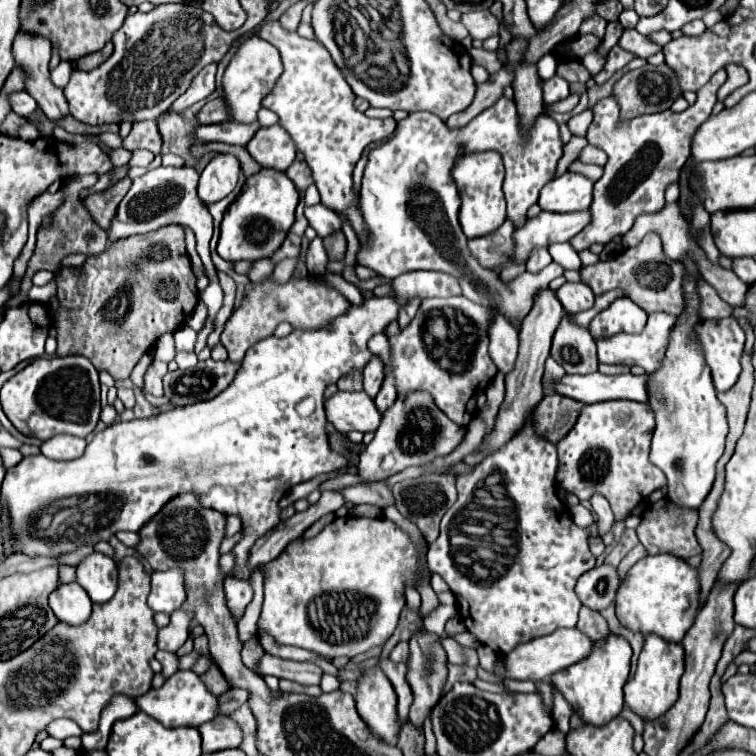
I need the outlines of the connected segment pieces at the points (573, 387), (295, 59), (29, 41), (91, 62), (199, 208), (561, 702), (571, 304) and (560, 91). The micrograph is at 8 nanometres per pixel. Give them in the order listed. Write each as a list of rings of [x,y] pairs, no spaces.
[[[592,372],[586,376],[570,376],[564,374],[556,384],[554,390],[562,396],[574,398],[584,404],[606,402],[606,400],[636,400],[646,402],[646,376],[634,374],[620,374],[620,376],[606,376],[600,372]]]
[[[280,20],[264,22],[256,36],[274,44],[284,64],[282,76],[262,106],[278,114],[280,126],[284,126],[284,130],[294,140],[296,150],[304,156],[312,170],[314,184],[320,190],[322,204],[334,212],[344,212],[358,238],[362,238],[362,232],[366,230],[358,212],[358,196],[352,192],[352,172],[364,148],[370,142],[388,138],[396,128],[396,120],[368,118],[364,112],[354,108],[352,88],[346,84],[342,72],[330,58],[330,52],[326,52],[318,40],[308,40],[298,36],[298,32],[284,30]]]
[[[20,32],[14,38],[14,58],[26,74],[26,92],[34,96],[48,120],[58,122],[68,116],[68,104],[60,88],[50,82],[48,62],[50,62],[50,40],[44,36],[34,36],[32,32]]]
[[[108,42],[102,50],[92,52],[92,54],[86,54],[86,56],[82,56],[80,60],[76,60],[76,68],[80,68],[80,70],[92,70],[92,68],[96,68],[98,64],[102,64],[110,54],[112,54],[112,44]]]
[[[160,166],[156,170],[146,172],[140,178],[134,178],[128,194],[122,198],[122,202],[116,210],[116,216],[108,228],[108,242],[116,242],[120,238],[128,238],[134,234],[146,234],[146,232],[152,232],[160,226],[168,226],[168,224],[184,224],[194,230],[196,240],[198,240],[198,254],[210,276],[210,286],[200,294],[200,298],[208,306],[208,320],[206,320],[204,328],[198,332],[198,342],[196,342],[196,354],[198,354],[206,346],[206,336],[212,330],[212,320],[222,306],[222,288],[218,286],[216,268],[210,260],[210,250],[208,250],[208,242],[212,238],[212,216],[210,216],[206,204],[198,198],[196,188],[198,188],[198,172],[188,166],[182,166],[182,168]]]
[[[548,682],[550,686],[552,686],[552,692],[554,692],[554,708],[552,708],[552,717],[555,721],[556,728],[560,730],[562,733],[567,734],[570,730],[570,718],[572,715],[572,706],[568,704],[568,700],[562,696],[562,692],[552,684],[552,682]]]
[[[566,282],[558,292],[556,292],[558,300],[562,302],[564,310],[568,314],[576,314],[576,312],[582,312],[582,310],[590,310],[594,306],[594,294],[590,290],[590,286],[586,286],[584,282],[578,282],[578,284],[572,284],[572,282]]]
[[[554,74],[550,80],[546,80],[542,84],[542,92],[544,92],[544,100],[546,100],[548,106],[554,104],[554,102],[564,100],[570,94],[568,92],[568,82],[562,76],[558,76],[558,74]]]

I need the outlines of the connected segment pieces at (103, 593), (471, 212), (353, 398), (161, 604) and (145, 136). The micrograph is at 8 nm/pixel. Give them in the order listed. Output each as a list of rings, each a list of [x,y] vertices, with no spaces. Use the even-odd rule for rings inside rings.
[[[94,552],[76,566],[76,582],[88,592],[92,602],[108,602],[118,588],[118,566],[110,556]]]
[[[493,150],[471,152],[459,155],[452,168],[452,178],[458,186],[462,206],[460,206],[460,226],[466,238],[478,238],[494,232],[506,220],[506,200],[502,192],[504,164],[502,156]]]
[[[336,392],[326,400],[326,418],[338,432],[376,432],[382,414],[366,392]]]
[[[178,568],[152,574],[152,592],[148,596],[148,606],[154,612],[172,614],[184,602],[184,574]]]
[[[154,120],[132,124],[132,132],[124,138],[124,148],[130,152],[144,148],[150,150],[152,154],[160,154],[160,146],[162,146],[162,138],[158,134]]]

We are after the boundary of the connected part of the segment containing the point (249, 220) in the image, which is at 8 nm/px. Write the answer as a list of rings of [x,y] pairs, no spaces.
[[[260,170],[250,176],[242,188],[242,194],[230,204],[222,220],[222,232],[218,240],[218,254],[224,260],[262,260],[272,258],[272,254],[282,246],[288,236],[290,226],[294,224],[294,210],[298,206],[298,190],[294,182],[278,170]]]

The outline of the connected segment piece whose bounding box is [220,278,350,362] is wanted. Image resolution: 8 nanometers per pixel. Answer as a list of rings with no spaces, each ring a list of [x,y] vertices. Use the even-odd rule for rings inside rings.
[[[310,278],[302,280],[290,280],[286,284],[272,284],[270,280],[262,280],[258,284],[248,284],[246,286],[246,300],[244,304],[230,316],[226,322],[226,328],[220,336],[222,346],[228,350],[228,360],[230,362],[242,362],[244,354],[248,348],[252,348],[258,340],[268,338],[274,334],[276,326],[286,320],[294,328],[322,328],[342,312],[346,312],[350,302],[338,294],[336,290],[324,286],[324,284],[314,284]]]

